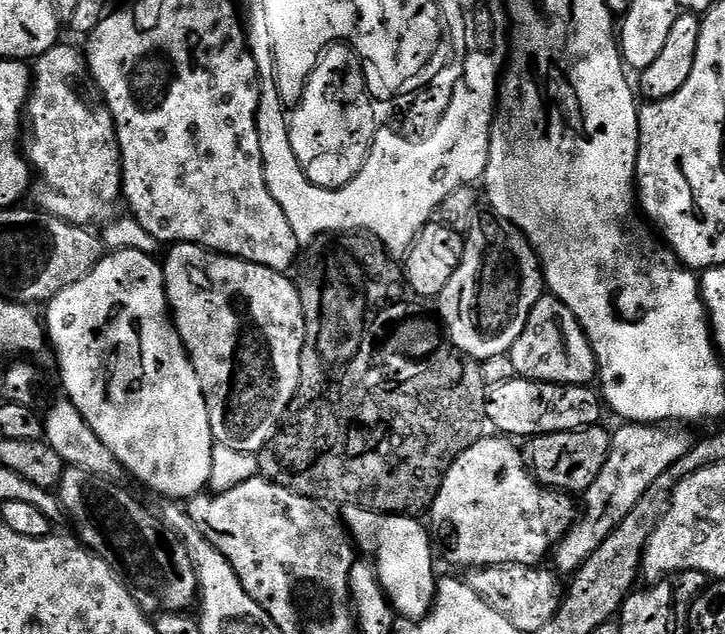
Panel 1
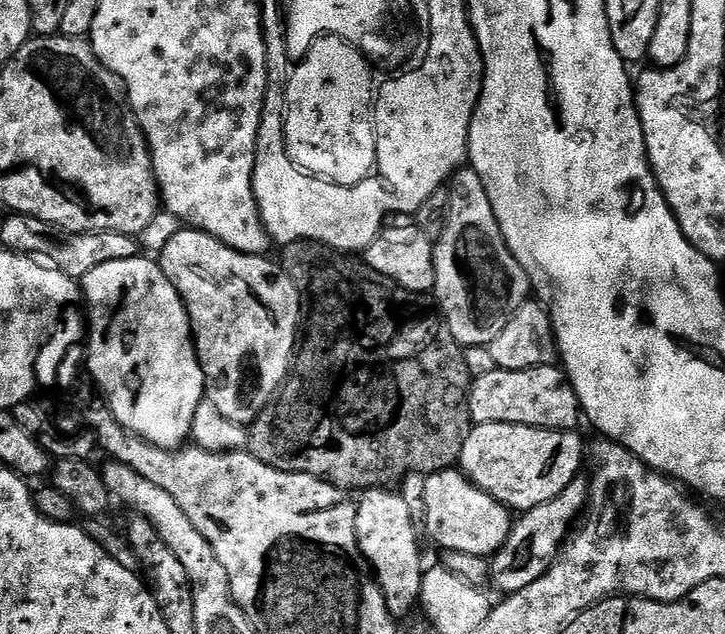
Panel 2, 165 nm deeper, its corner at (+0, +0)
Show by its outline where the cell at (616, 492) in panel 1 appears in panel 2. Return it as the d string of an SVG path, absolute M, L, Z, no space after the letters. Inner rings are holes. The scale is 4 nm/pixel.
M578 478L558 494L558 498L550 498L550 502L542 502L542 506L534 506L534 510L523 513L513 523L506 542L496 551L490 560L490 584L496 587L500 594L511 594L518 590L526 590L530 582L538 582L542 574L556 561L563 548L565 540L570 535L570 529L581 519L582 513L588 507L587 479Z

